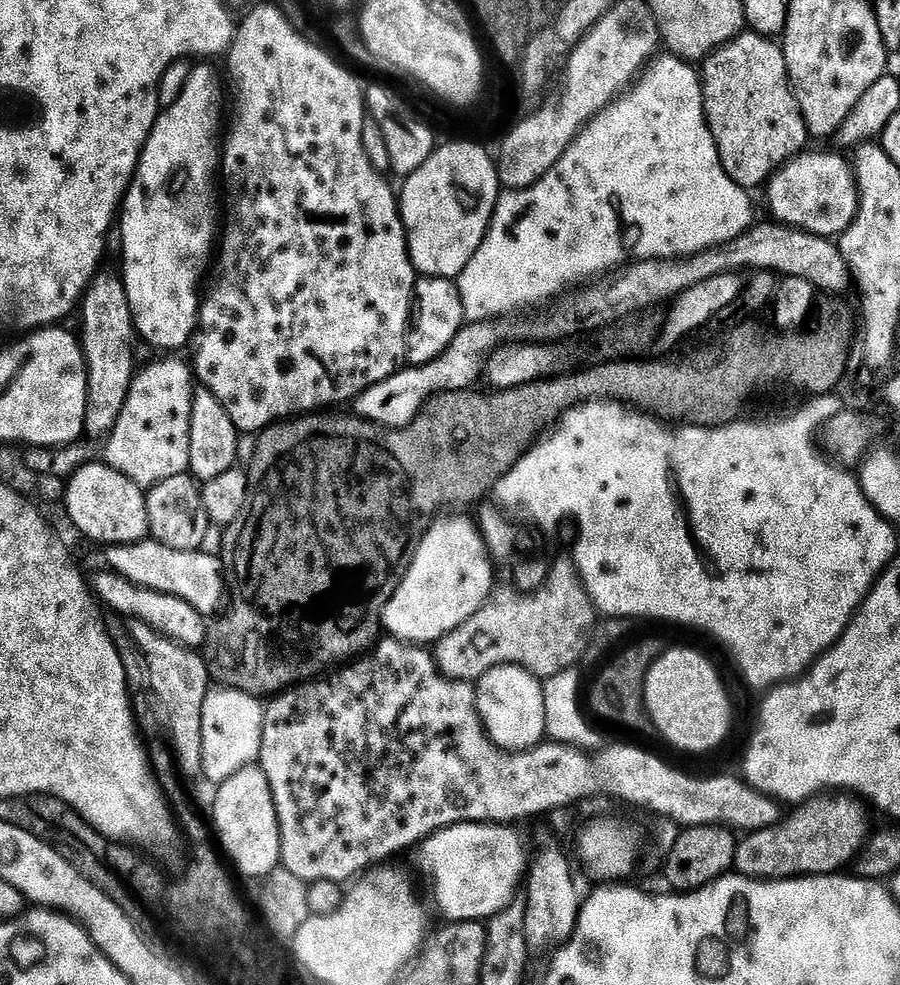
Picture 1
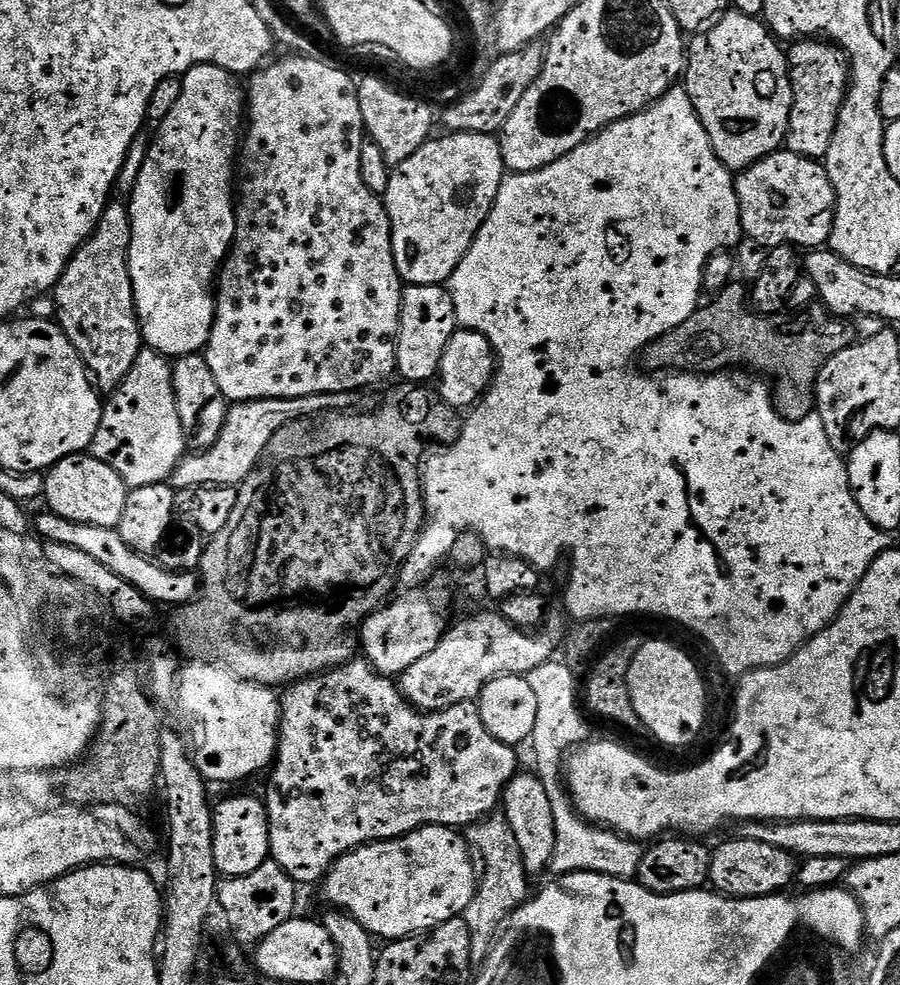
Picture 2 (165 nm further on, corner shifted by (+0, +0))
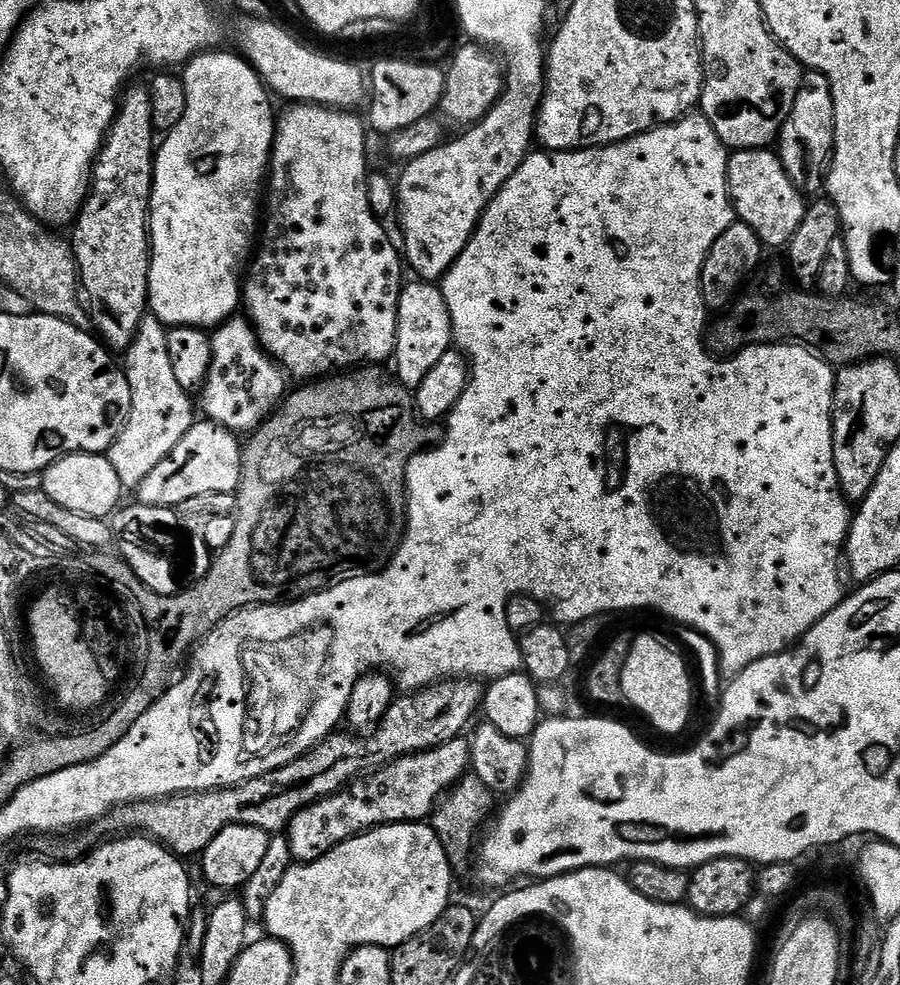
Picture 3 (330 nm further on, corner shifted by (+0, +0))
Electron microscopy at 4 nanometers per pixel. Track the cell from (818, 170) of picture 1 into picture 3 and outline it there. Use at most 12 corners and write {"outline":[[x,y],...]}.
{"outline":[[768,148],[728,158],[739,223],[769,249],[794,238],[806,196]]}

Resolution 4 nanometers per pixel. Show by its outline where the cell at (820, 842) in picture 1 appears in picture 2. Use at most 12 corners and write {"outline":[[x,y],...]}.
{"outline":[[743,838],[715,845],[711,887],[774,896],[798,876],[786,850]]}

